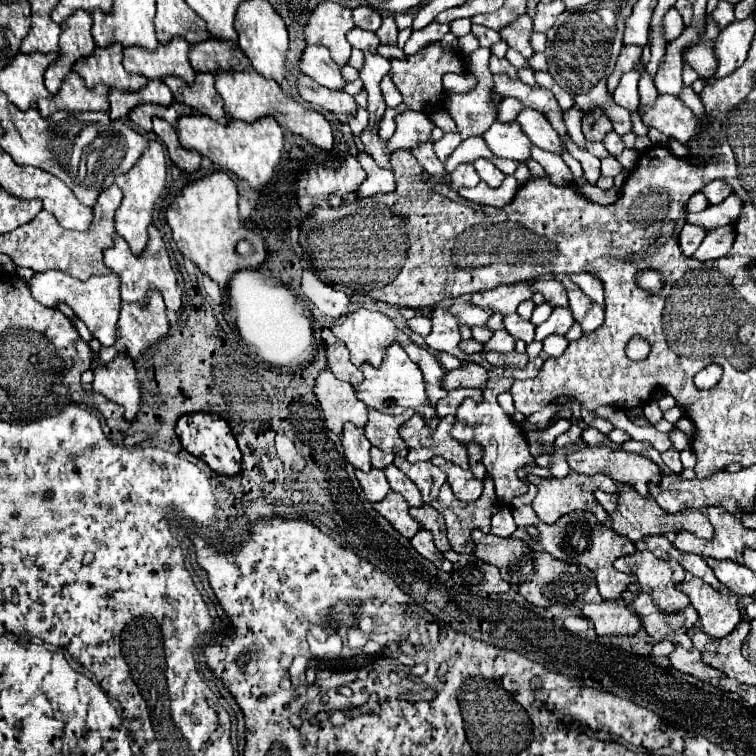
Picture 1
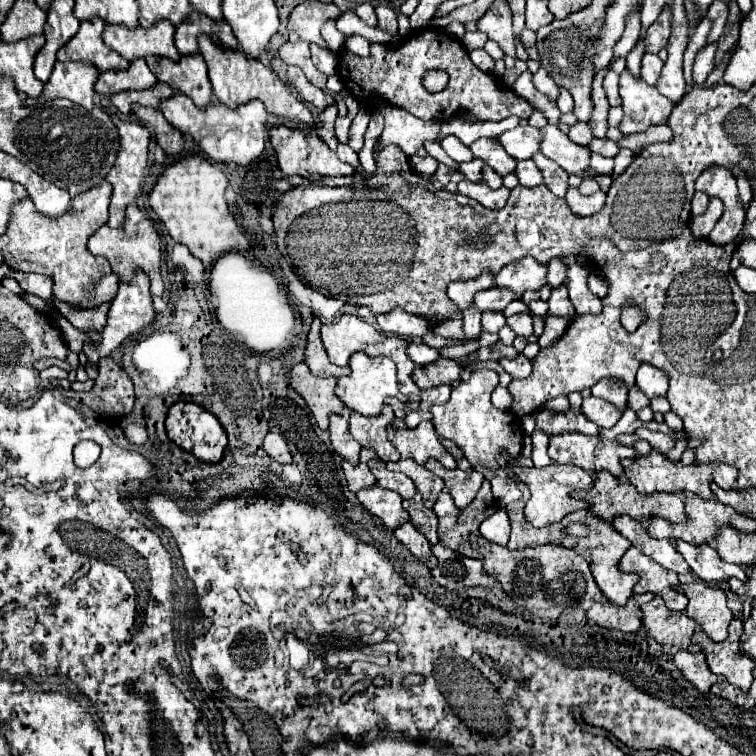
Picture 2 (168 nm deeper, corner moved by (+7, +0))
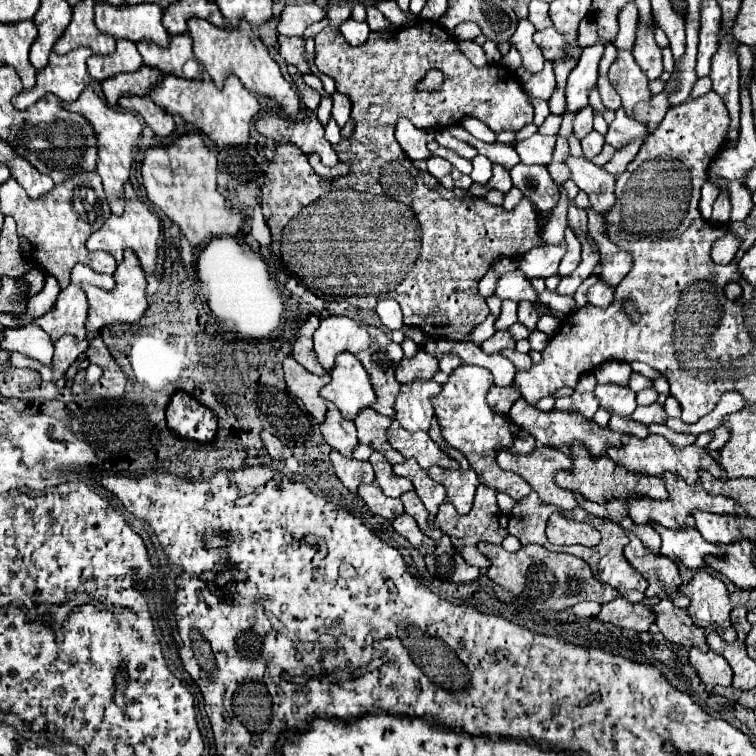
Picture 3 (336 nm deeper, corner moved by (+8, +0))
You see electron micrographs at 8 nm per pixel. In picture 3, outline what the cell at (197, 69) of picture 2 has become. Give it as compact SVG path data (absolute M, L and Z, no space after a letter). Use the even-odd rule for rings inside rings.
M187 32L171 36L169 48L161 48L149 40L139 40L137 50L143 58L143 64L159 68L163 74L177 74L177 76L183 76L183 64L195 58L191 48L191 36Z

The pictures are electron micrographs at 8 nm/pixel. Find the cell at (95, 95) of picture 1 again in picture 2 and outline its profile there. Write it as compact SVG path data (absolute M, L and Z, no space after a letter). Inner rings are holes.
M56 62L50 80L44 84L42 96L46 100L68 98L86 110L94 108L94 84L98 70L92 64L80 62Z

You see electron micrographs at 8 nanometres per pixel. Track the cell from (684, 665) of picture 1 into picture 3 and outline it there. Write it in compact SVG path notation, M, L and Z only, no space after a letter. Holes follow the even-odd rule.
M693 648L689 652L689 662L695 666L695 670L699 672L699 678L705 682L707 690L713 690L717 684L721 686L731 686L733 680L733 672L729 662L715 654L715 652L701 652L699 648Z

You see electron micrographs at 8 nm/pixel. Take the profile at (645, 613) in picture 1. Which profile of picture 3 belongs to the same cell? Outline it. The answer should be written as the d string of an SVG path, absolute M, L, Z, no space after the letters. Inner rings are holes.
M661 600L655 606L655 612L657 612L655 624L659 626L661 634L667 640L681 644L681 646L693 646L699 650L709 648L707 638L705 638L705 630L693 624L687 610L677 608L671 600Z

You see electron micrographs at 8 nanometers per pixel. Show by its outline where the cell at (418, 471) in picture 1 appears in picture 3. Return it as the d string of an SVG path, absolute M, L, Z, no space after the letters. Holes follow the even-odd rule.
M409 458L405 460L403 464L397 464L393 466L393 472L397 476L403 476L403 478L409 478L415 486L415 492L417 496L421 498L421 502L425 504L425 508L431 512L431 514L437 514L437 508L441 502L445 502L445 488L433 480L429 480L427 472L417 464L417 460Z

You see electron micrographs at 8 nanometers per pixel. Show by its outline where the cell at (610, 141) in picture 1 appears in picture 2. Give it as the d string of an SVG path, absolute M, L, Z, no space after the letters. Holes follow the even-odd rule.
M580 122L580 124L570 128L568 138L576 144L590 144L594 140L594 134L592 134L592 128L590 128L588 122Z

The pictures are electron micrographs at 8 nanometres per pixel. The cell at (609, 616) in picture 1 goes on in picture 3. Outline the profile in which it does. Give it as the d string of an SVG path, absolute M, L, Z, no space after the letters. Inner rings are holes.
M617 596L613 602L603 604L597 618L601 622L611 622L613 626L619 626L619 628L647 632L649 626L655 622L657 614L649 602L631 604L627 598Z

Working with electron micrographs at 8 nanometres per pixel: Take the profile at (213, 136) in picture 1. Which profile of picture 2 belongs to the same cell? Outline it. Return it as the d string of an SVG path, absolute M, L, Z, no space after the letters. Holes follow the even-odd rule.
M176 94L170 100L160 104L160 112L164 118L182 134L190 134L194 142L206 152L214 162L234 162L238 166L248 166L256 158L262 156L266 144L266 118L268 112L260 100L252 100L250 104L242 104L242 108L226 108L224 104L210 104L208 108L196 108L196 104L184 96Z

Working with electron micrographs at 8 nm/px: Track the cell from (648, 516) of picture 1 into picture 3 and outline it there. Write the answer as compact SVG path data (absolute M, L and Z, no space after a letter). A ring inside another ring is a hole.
M573 442L569 446L569 456L573 460L573 466L571 466L571 470L557 472L555 484L565 490L571 490L573 494L581 494L583 498L589 498L591 502L605 504L605 500L611 500L611 498L627 500L629 496L649 496L653 500L665 500L665 496L667 496L665 484L659 476L645 476L639 472L631 472L631 470L623 468L621 464L615 464L607 454L591 456L589 452L585 452L585 446L579 442Z

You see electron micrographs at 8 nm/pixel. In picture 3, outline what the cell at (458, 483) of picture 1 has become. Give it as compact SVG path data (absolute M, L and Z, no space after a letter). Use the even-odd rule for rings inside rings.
M429 468L427 476L447 490L447 502L451 502L459 514L467 514L473 506L475 488L479 484L477 474L473 470L443 470L443 468Z

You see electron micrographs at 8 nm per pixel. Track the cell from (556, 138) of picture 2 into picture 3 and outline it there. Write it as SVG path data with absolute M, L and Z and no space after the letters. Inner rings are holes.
M569 156L567 166L571 170L571 180L589 196L591 208L599 214L609 212L615 204L615 176L587 158Z

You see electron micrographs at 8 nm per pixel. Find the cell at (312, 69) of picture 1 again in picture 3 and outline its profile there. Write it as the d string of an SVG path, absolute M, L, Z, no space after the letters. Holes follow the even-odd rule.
M279 36L279 54L285 58L287 64L293 64L297 66L297 70L301 74L307 74L311 72L309 70L309 64L303 60L303 48L305 48L305 42L303 38L287 38L287 36Z

